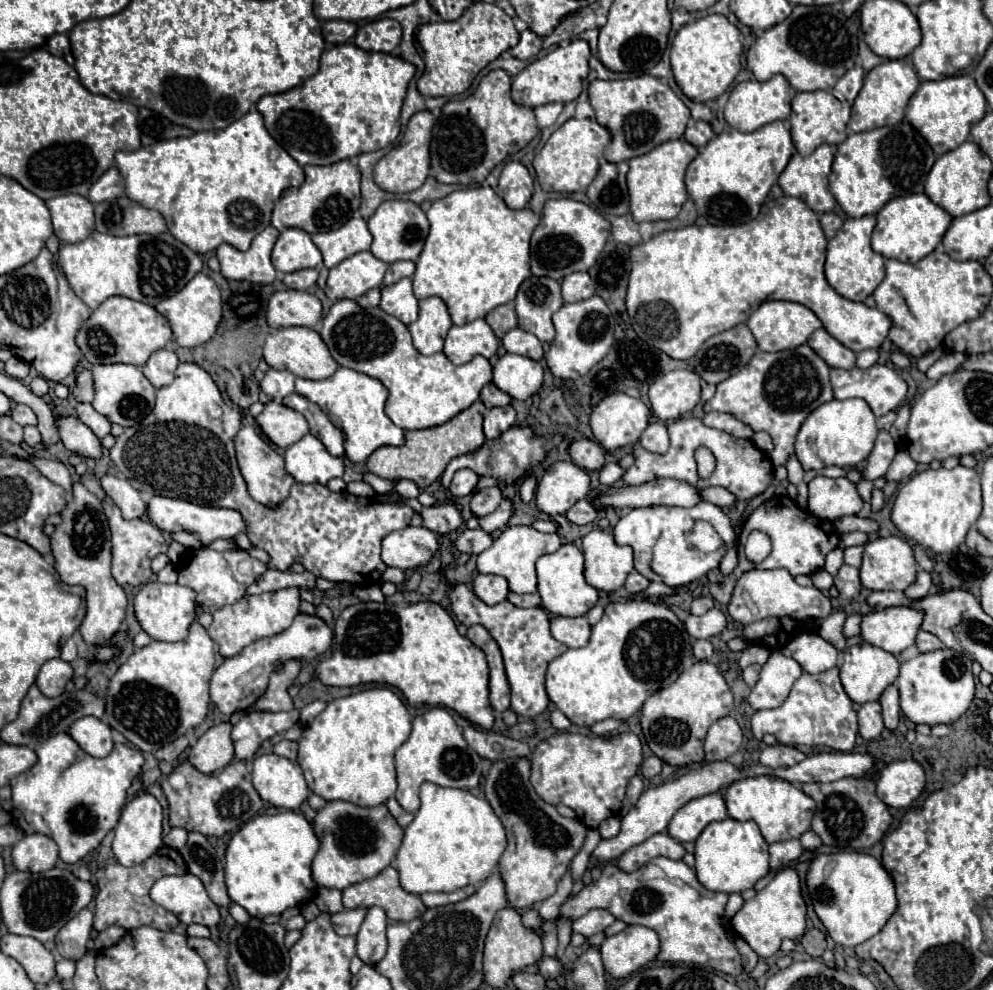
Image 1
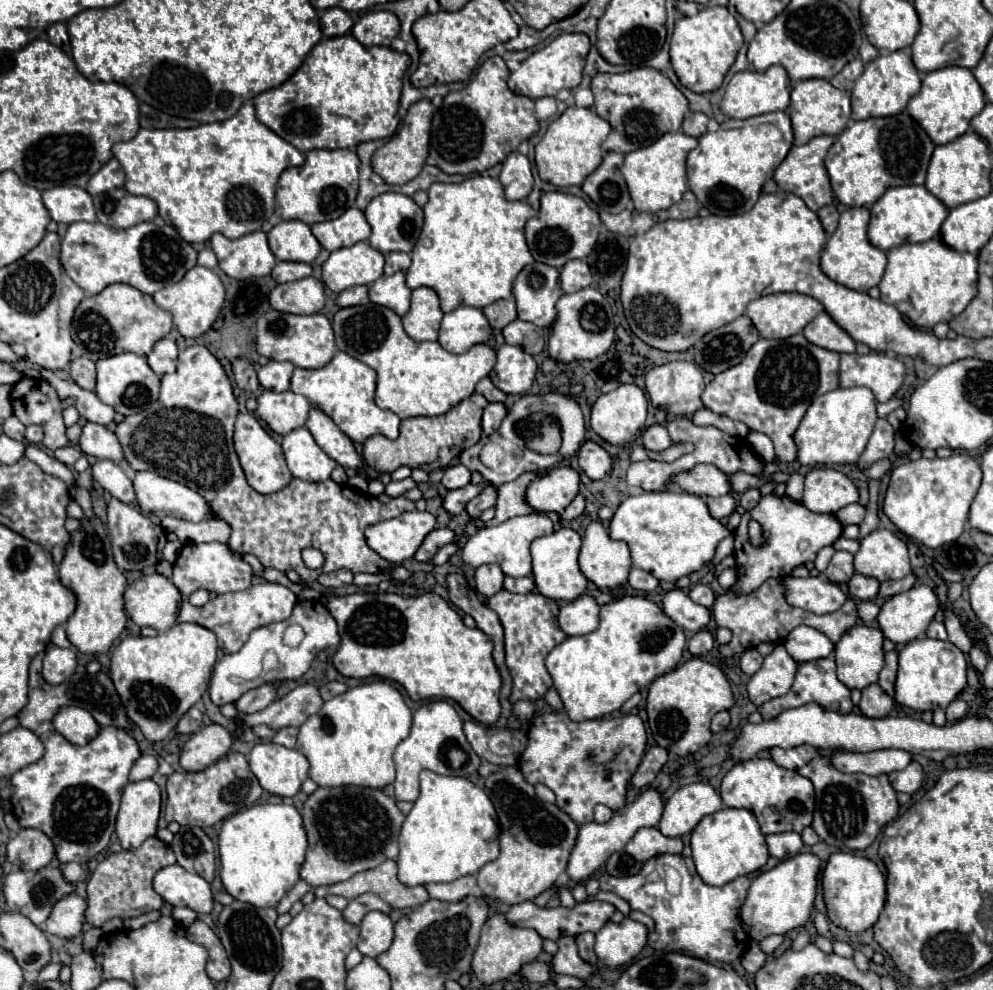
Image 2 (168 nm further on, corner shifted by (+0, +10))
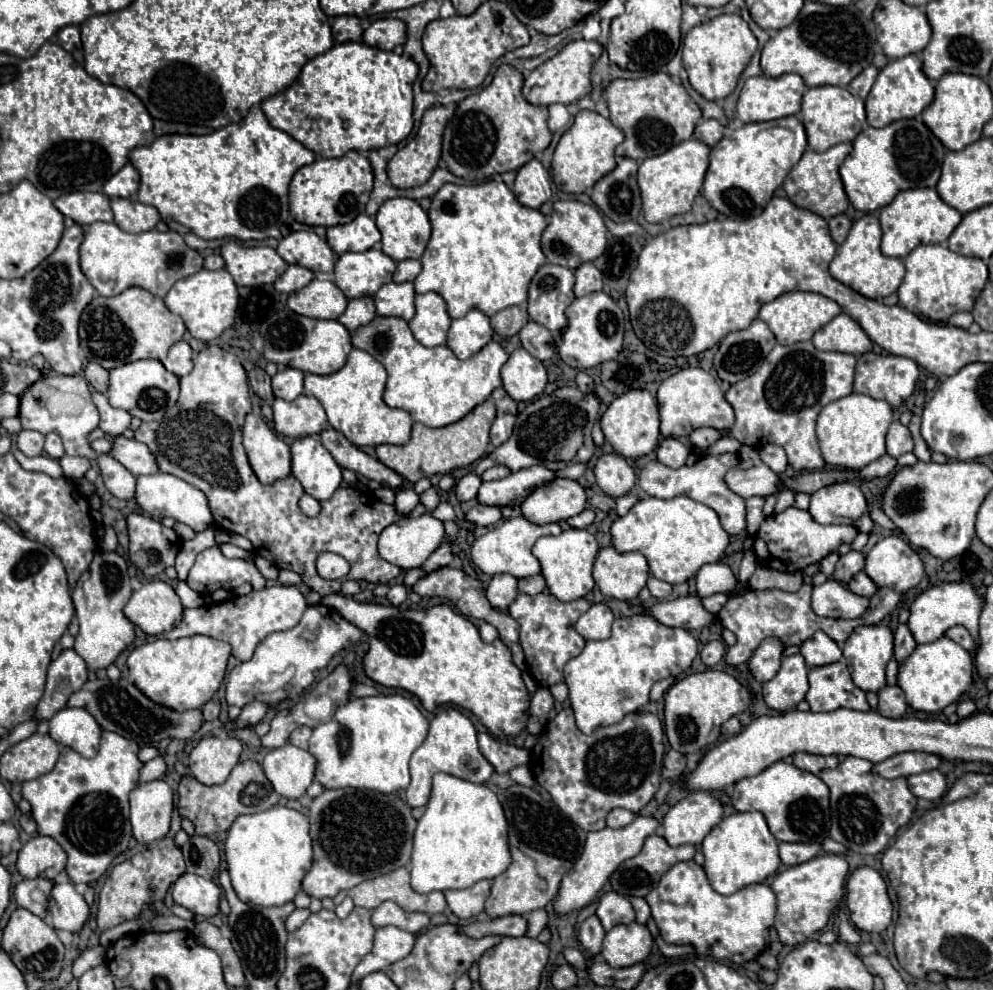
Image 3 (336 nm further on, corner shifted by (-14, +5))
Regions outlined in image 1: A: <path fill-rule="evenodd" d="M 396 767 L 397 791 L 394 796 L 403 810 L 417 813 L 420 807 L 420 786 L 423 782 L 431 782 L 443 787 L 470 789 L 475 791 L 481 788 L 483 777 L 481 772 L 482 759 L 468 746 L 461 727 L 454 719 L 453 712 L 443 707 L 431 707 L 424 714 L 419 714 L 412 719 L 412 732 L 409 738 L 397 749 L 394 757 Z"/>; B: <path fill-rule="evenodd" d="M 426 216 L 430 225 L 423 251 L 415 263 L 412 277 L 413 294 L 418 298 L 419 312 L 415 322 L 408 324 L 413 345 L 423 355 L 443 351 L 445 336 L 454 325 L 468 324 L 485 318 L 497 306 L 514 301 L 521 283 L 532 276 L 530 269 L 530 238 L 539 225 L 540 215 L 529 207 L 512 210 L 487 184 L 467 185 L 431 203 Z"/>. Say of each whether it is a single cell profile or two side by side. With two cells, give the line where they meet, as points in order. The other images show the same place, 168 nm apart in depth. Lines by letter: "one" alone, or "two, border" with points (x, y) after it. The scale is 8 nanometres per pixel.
A: one
B: two, border (418, 300), (433, 295), (438, 297), (446, 306), (448, 316), (453, 325)

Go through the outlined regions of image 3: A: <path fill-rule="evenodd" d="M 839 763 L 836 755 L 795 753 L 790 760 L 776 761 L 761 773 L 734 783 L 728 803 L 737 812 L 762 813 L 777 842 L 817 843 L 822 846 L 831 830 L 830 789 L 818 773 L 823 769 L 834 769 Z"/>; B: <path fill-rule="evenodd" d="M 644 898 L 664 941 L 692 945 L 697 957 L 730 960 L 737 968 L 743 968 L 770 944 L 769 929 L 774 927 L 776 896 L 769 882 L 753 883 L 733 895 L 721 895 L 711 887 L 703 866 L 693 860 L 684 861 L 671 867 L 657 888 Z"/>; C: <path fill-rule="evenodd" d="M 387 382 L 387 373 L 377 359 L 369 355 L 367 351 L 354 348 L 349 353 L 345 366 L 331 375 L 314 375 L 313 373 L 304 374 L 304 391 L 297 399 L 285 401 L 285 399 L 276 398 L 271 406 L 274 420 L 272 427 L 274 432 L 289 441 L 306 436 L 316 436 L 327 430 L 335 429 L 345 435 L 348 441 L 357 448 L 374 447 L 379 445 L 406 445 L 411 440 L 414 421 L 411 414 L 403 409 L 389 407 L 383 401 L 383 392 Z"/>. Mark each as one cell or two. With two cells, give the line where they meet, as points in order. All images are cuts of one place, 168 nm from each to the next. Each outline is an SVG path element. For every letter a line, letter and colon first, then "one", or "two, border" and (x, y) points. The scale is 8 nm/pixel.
A: two, border (790, 759), (799, 768), (817, 775)
B: one
C: two, border (303, 394), (312, 395), (318, 401), (330, 427)

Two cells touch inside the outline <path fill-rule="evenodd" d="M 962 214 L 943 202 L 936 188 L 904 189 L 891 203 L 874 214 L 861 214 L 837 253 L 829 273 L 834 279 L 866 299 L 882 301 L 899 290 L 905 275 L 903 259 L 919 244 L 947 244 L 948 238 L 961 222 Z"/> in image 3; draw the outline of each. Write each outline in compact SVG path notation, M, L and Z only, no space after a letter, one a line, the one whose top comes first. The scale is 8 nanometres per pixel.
M936 188L904 189L891 203L877 212L882 230L880 249L885 257L904 259L919 244L947 244L948 238L961 222L962 214L943 202Z
M877 213L861 214L852 222L852 227L842 245L837 246L837 253L831 264L829 273L834 279L853 289L866 299L882 301L884 297L899 290L905 275L905 265L902 259L885 257L880 249L882 241L881 224Z

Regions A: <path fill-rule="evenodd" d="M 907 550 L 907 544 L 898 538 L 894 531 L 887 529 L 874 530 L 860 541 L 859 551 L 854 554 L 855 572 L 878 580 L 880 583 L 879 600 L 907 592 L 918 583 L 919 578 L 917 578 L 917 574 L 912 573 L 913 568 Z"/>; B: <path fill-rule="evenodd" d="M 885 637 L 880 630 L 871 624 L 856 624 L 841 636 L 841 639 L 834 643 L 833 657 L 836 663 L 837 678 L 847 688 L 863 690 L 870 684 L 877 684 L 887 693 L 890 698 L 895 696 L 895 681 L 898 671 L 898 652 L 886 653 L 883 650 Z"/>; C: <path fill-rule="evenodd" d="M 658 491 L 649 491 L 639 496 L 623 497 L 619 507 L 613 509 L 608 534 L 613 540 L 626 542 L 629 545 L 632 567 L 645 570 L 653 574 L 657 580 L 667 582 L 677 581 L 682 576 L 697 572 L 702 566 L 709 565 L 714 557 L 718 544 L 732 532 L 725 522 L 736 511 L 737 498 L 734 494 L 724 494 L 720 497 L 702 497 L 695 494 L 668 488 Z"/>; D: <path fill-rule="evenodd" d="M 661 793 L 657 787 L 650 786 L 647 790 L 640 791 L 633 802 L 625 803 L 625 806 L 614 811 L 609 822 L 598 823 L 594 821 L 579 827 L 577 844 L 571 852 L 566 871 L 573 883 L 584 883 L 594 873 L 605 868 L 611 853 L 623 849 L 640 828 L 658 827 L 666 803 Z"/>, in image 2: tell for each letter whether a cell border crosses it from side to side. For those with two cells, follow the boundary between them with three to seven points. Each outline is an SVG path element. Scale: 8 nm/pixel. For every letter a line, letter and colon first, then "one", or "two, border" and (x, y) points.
A: two, border (911, 573), (898, 579), (887, 579), (880, 583)
B: two, border (886, 653), (884, 655), (884, 664), (878, 673), (876, 683)
C: two, border (705, 498), (708, 511), (714, 517), (722, 520)
D: one

